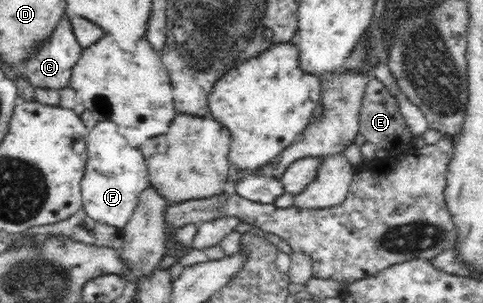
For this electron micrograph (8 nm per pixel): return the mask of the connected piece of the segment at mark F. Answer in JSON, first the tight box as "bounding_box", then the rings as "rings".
{"bounding_box":[81,122,150,229],"rings":[[[98,122],[89,130],[88,137],[84,139],[88,166],[81,180],[82,209],[93,220],[122,229],[136,212],[140,195],[150,186],[148,165],[139,147],[133,148],[123,142],[124,137],[114,123]]]}

